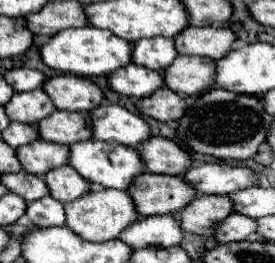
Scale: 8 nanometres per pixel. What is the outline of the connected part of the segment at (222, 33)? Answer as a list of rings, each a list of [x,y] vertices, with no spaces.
[[[187,27],[175,37],[179,55],[223,59],[235,45],[237,35],[229,27]]]

